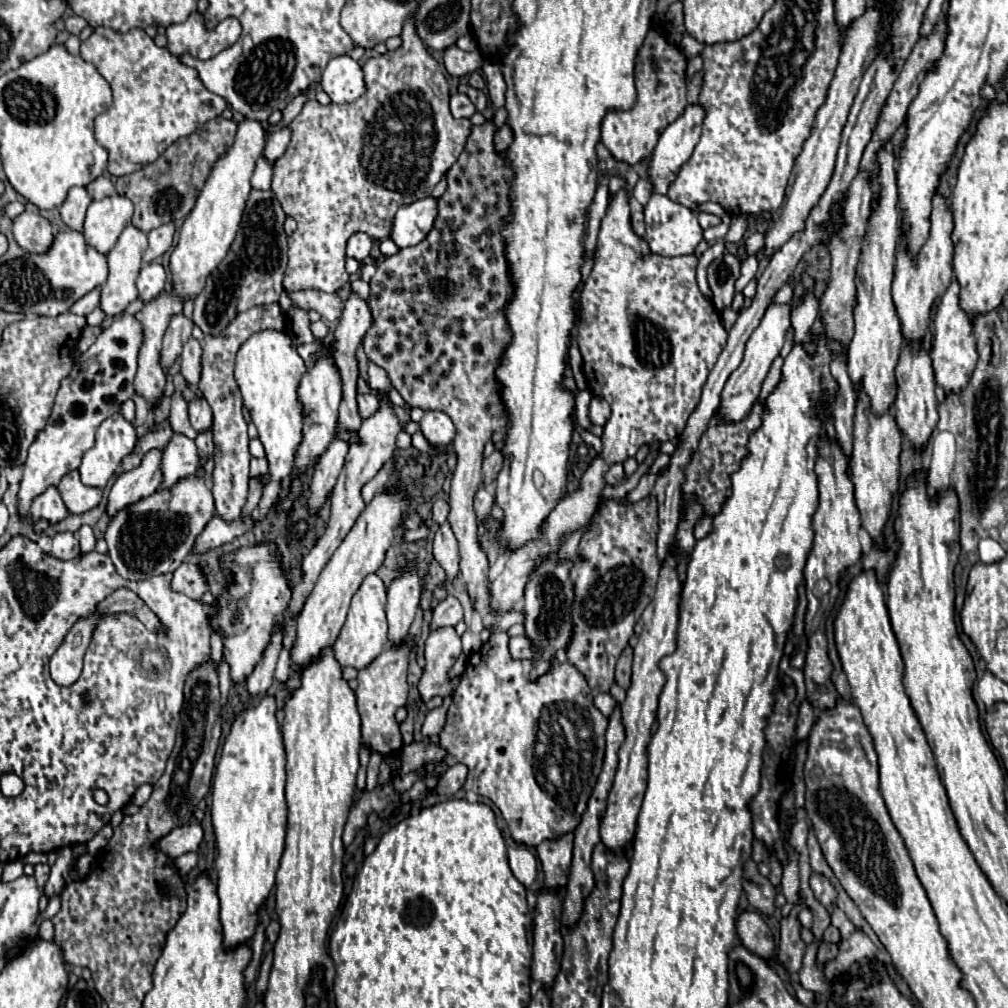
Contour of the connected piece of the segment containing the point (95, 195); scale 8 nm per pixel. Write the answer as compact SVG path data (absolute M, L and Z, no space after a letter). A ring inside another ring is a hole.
M102 175L98 179L94 179L90 185L86 185L88 193L92 195L92 199L104 199L104 197L110 197L116 193L112 181L108 179L108 175Z

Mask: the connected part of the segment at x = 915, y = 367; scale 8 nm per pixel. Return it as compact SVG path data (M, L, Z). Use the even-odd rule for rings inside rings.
M904 345L896 367L896 381L898 381L898 397L894 403L894 419L902 435L912 443L912 447L916 451L922 451L922 447L928 443L938 423L938 401L934 395L936 385L928 351L922 349L922 353L910 353L910 345Z

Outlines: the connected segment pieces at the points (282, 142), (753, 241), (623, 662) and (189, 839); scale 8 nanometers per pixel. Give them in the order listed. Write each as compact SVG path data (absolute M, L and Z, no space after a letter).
M282 125L280 131L272 133L272 137L268 139L268 143L266 143L266 147L264 147L264 157L266 157L270 163L274 163L278 157L284 155L288 143L290 143L290 127L288 127L288 125Z
M752 233L746 241L746 251L748 251L748 255L754 255L754 253L758 253L762 247L764 247L764 233Z
M626 647L618 659L618 665L616 665L616 683L622 689L628 689L630 677L632 677L632 647Z
M196 823L172 829L168 835L158 839L154 847L168 857L178 857L188 851L196 851L200 841L202 841L202 827Z

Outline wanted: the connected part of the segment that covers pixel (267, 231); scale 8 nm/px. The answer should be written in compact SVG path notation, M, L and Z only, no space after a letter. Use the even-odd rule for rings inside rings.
M272 189L250 191L234 249L230 249L226 261L222 261L222 265L210 275L206 289L194 301L194 325L198 325L204 335L220 335L232 323L230 313L236 315L250 307L270 305L280 299L280 293L284 291L282 277L288 261L284 219L286 215Z

